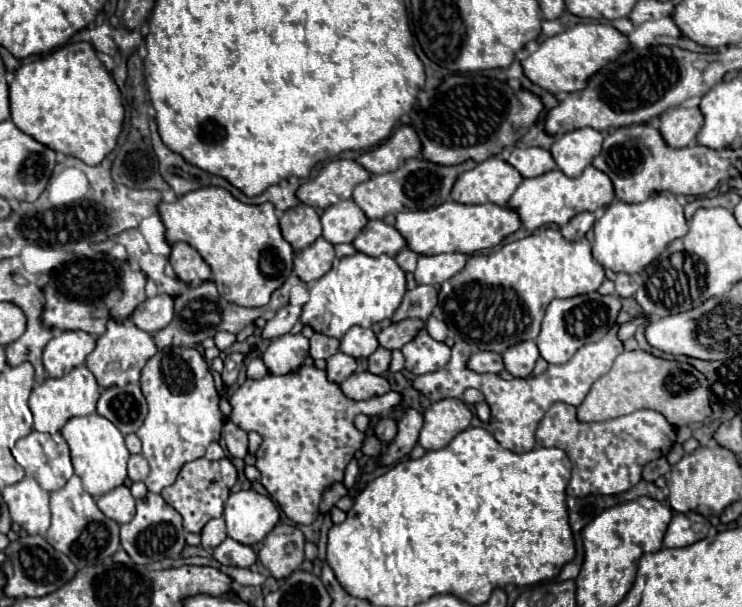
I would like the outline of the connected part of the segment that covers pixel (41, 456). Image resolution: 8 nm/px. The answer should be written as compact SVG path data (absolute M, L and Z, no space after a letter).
M33 428L31 433L25 436L27 437L9 437L9 449L11 449L11 455L13 455L15 461L23 467L25 477L33 477L33 479L35 479L35 481L37 481L37 483L49 493L50 502L51 493L57 491L57 489L61 489L61 487L67 483L67 479L73 475L69 447L60 433L51 435L35 431Z

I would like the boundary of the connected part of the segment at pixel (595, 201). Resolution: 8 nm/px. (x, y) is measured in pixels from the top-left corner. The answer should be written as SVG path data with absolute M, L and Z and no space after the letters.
M589 165L575 179L563 175L559 169L553 169L549 173L533 177L533 179L523 179L521 185L511 195L511 199L505 203L505 207L511 211L517 211L521 225L525 229L533 231L547 223L555 223L555 225L563 227L575 213L595 211L597 207L609 205L613 199L615 199L615 193L613 193L611 179L605 173L601 173L599 169L595 169L593 165Z

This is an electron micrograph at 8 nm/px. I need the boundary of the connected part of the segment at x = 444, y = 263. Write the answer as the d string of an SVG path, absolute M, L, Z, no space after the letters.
M443 253L443 255L433 255L433 257L421 255L415 269L415 283L441 285L443 281L457 275L465 263L467 263L467 255L463 253Z

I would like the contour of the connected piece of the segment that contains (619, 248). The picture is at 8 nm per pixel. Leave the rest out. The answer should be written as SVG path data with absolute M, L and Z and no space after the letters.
M669 191L653 193L643 203L623 203L613 201L605 215L595 221L595 240L591 243L591 255L605 267L615 273L639 273L643 271L671 241L687 233L687 221L683 207L677 197Z

